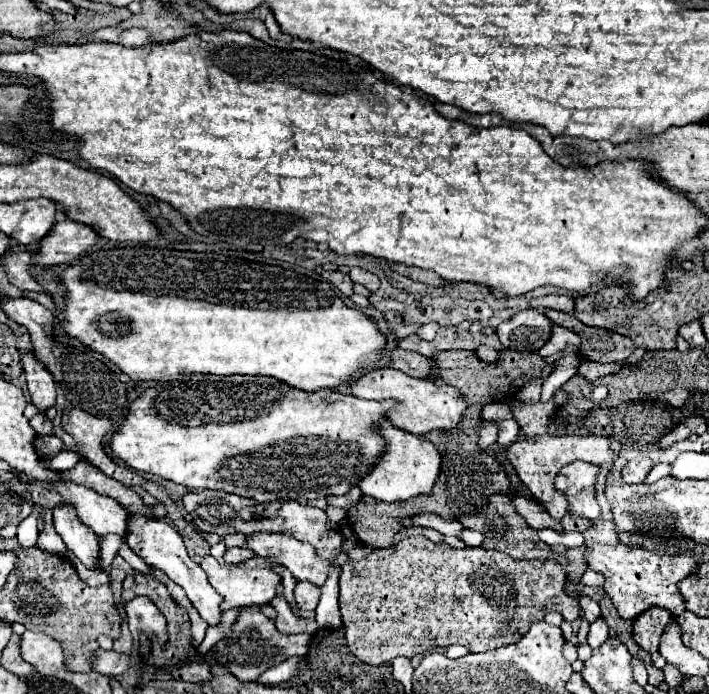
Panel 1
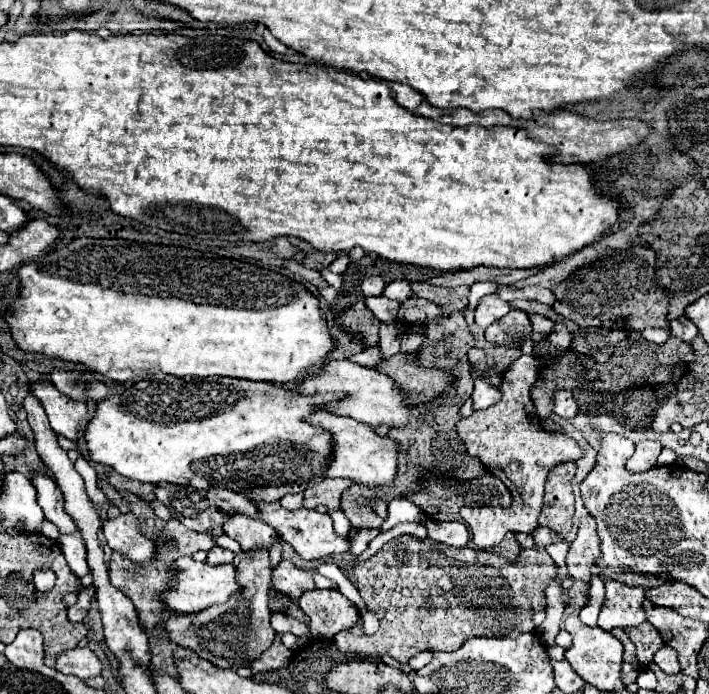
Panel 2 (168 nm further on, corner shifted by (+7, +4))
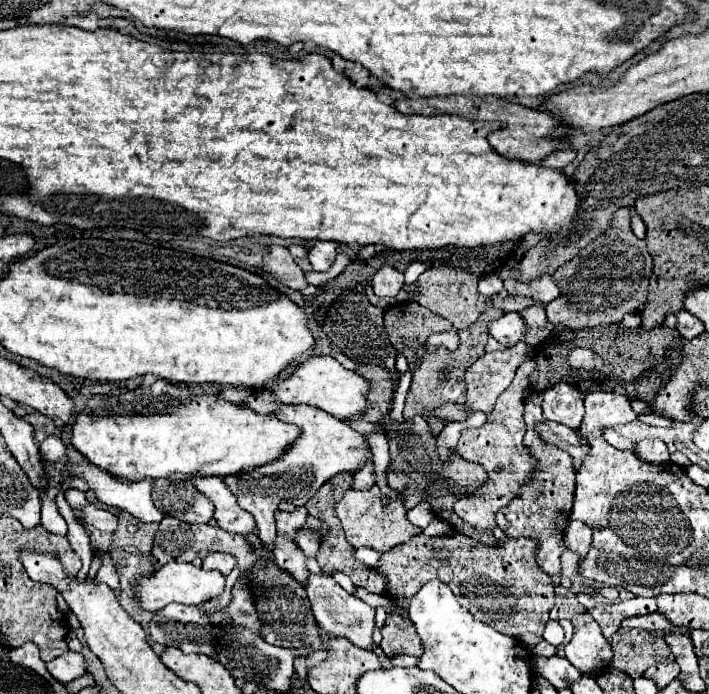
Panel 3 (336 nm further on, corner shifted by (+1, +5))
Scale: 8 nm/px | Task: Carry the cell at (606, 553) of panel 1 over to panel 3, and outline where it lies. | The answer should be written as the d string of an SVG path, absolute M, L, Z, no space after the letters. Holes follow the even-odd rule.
M580 521L568 523L568 529L564 533L564 541L570 551L576 551L582 557L590 549L590 539L592 539L592 533L588 531L588 525L584 525Z

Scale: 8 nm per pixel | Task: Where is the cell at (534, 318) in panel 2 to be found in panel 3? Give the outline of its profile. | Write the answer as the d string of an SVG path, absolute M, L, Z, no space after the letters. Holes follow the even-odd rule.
M538 303L522 309L522 311L520 311L520 317L522 317L524 323L530 325L530 327L544 327L544 325L548 323L548 321L546 321L546 313L544 313L544 309L542 309Z

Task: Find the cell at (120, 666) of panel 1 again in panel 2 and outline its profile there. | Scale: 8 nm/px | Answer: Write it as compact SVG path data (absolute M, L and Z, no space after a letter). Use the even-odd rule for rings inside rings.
M78 646L74 650L66 650L66 654L58 656L56 670L62 674L78 676L78 678L92 678L92 676L100 676L102 662L88 646L84 646L84 648Z

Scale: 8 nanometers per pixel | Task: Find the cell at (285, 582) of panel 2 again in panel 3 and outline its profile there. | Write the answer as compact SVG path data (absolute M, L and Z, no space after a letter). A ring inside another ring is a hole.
M278 535L274 541L274 557L276 565L280 565L284 571L288 571L292 577L298 577L300 583L304 583L304 577L308 577L306 569L306 557L296 547L294 539L288 535Z

